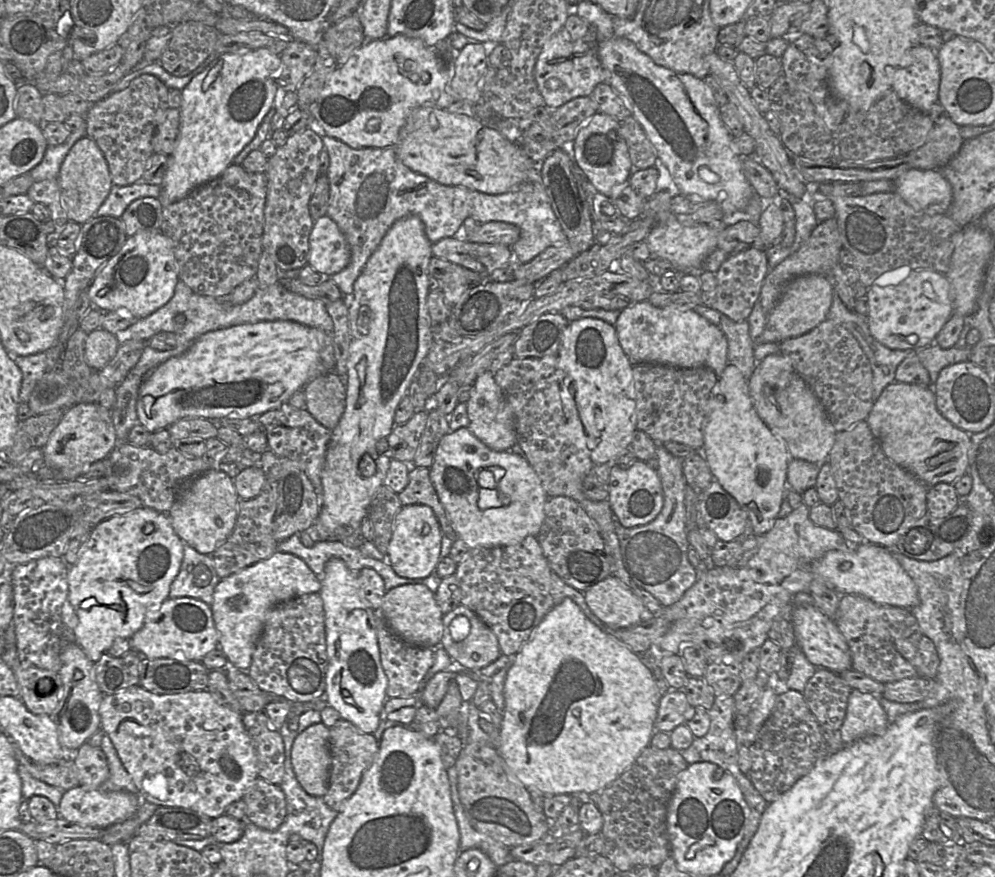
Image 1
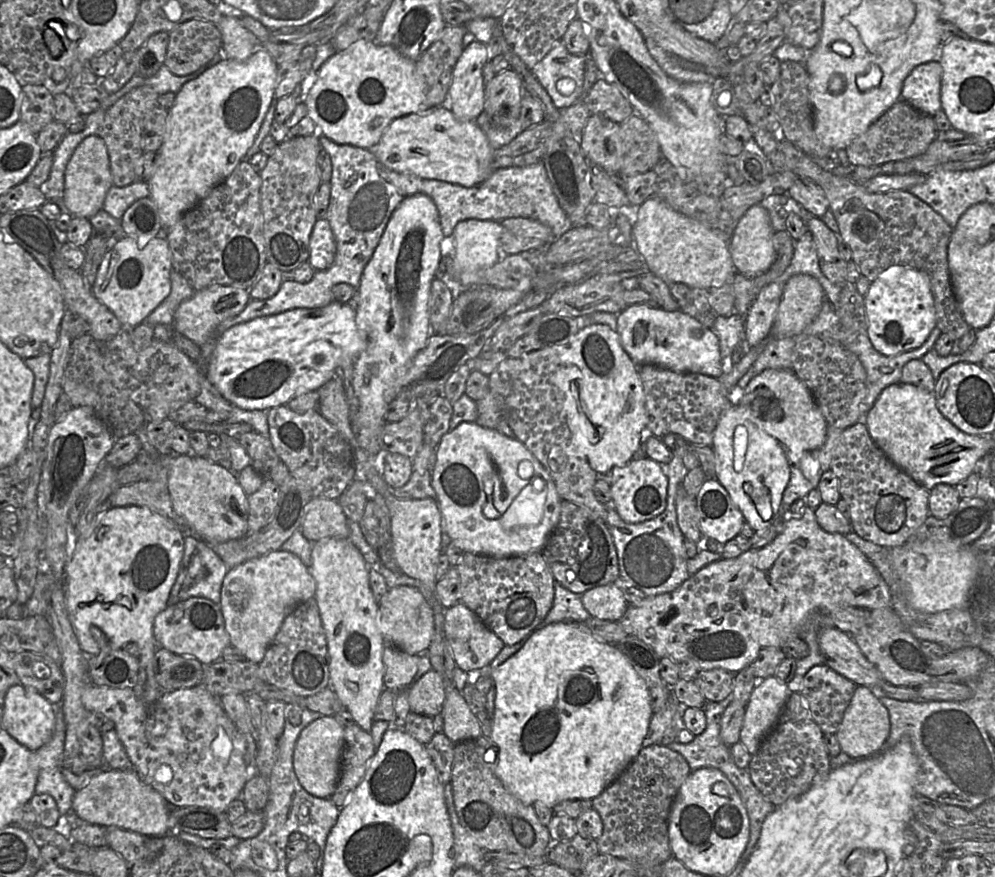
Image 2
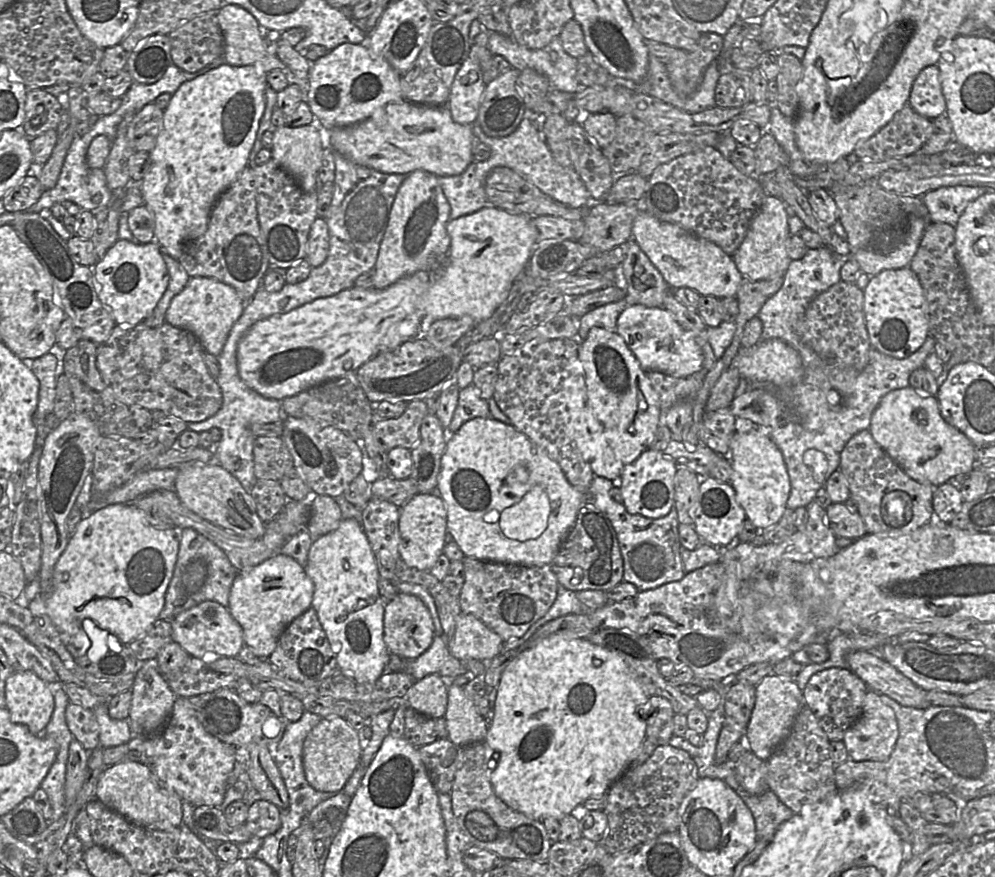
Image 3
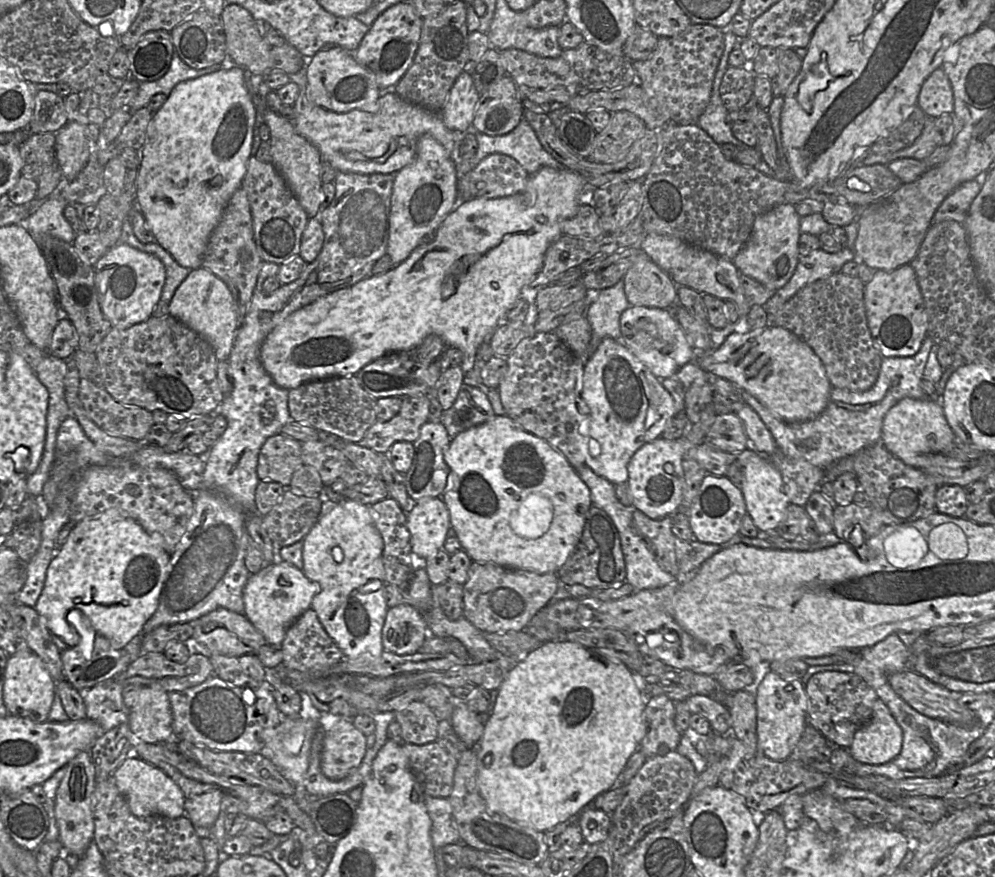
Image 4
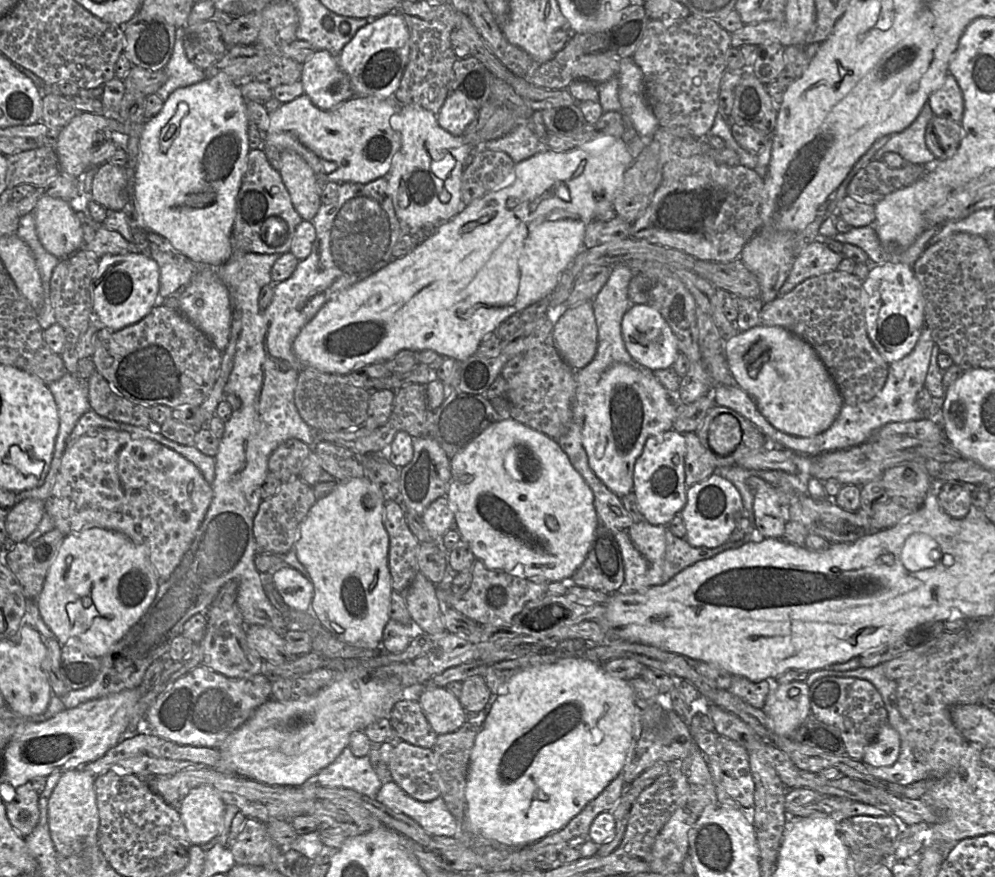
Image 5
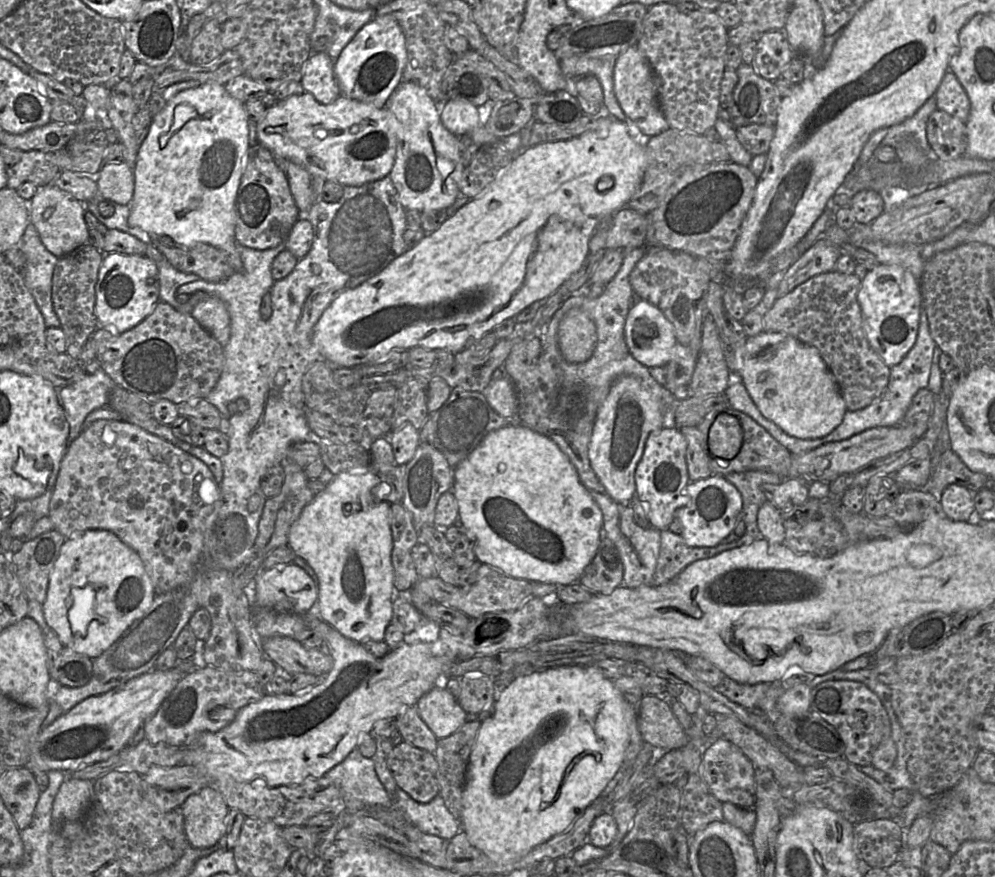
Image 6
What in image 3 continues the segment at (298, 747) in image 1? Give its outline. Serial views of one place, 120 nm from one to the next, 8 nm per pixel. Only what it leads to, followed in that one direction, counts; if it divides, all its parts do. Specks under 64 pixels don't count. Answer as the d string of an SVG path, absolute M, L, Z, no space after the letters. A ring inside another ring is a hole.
M339 716L322 718L303 742L302 763L308 783L320 792L336 794L342 791L350 776L360 765L364 743L359 733L344 718Z

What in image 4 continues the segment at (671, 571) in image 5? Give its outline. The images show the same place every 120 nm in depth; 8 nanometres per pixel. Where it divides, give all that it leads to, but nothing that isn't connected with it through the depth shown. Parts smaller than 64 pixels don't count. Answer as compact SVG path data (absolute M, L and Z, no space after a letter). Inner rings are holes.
M737 533L724 544L705 544L697 540L685 541L676 537L675 554L681 575L692 575L714 554L738 543L740 537L741 534Z

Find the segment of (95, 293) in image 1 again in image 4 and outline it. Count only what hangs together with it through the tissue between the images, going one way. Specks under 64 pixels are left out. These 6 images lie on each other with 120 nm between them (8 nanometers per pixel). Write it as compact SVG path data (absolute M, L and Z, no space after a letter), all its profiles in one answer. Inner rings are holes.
M118 242L93 267L97 299L112 327L129 328L152 316L166 280L165 266L158 257Z

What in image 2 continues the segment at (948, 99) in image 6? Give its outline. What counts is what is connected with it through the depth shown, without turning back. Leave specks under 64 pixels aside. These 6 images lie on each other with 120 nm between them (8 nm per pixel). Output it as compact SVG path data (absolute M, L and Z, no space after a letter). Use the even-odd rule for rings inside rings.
M939 61L920 64L903 81L901 98L917 111L934 117L942 109L941 80Z

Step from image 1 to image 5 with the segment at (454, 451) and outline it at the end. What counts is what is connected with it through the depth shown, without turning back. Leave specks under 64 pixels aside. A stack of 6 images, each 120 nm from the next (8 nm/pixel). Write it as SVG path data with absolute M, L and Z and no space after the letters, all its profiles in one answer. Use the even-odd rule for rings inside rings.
M512 418L502 419L492 423L464 449L450 458L450 468L452 477L446 497L450 509L454 513L461 540L469 544L476 559L482 561L489 570L504 571L532 580L558 582L563 579L571 579L573 573L581 566L587 556L599 519L594 506L592 489L572 466L568 455L562 450L557 441Z

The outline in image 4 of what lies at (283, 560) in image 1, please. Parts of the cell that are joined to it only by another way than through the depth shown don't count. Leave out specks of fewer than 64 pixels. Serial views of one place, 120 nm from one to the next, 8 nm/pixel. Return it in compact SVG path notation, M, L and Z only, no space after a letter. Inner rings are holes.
M284 560L279 564L265 565L259 572L250 575L243 589L244 615L263 634L267 644L281 645L289 626L311 607L318 590L319 585L309 580L302 570L290 562Z

